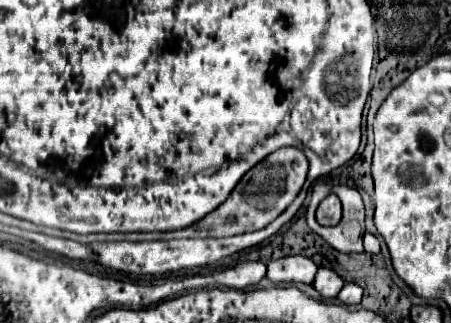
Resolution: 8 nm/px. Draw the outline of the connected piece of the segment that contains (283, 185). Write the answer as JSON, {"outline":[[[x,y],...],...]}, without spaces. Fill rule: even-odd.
{"outline":[[[286,146],[272,152],[266,160],[258,162],[248,174],[242,176],[242,180],[236,184],[232,194],[216,212],[208,214],[200,222],[192,224],[190,228],[174,230],[174,232],[160,232],[158,240],[172,240],[172,238],[224,238],[224,236],[236,236],[244,232],[254,232],[264,228],[268,222],[276,220],[298,196],[308,172],[308,160],[300,148]],[[280,156],[286,156],[286,164],[280,164]]]}

